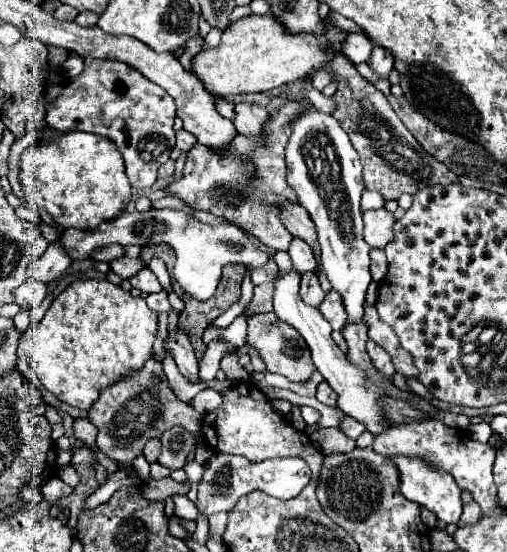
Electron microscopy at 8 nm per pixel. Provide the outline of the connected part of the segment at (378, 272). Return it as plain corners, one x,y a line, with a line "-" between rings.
372,249
370,253
370,273
372,273
372,279
374,281
382,281
386,277
386,271
388,271
388,261
386,261
386,255
382,249

